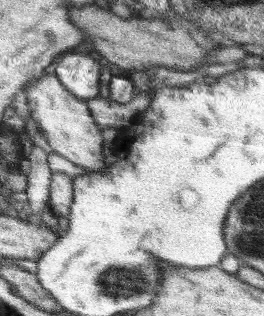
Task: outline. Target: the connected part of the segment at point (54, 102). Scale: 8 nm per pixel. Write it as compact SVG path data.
M53 74L43 76L25 88L24 97L30 106L31 118L38 123L43 138L47 140L53 152L65 156L70 162L82 166L86 173L105 172L102 162L102 134L98 125L90 116L90 106L86 106L84 99L72 93Z

